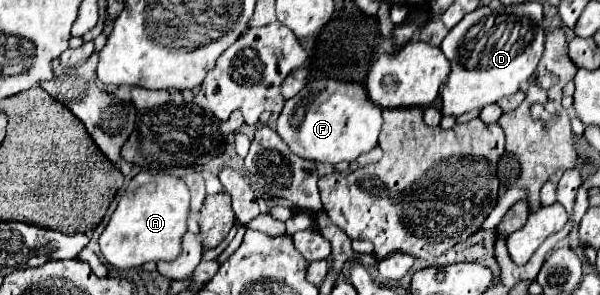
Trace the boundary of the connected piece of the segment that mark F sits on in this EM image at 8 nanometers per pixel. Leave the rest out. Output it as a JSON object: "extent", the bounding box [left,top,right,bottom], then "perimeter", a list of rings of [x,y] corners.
{"extent":[277,78,381,164],"perimeter":[[[321,78],[309,82],[297,96],[285,102],[277,120],[277,134],[293,154],[315,162],[337,164],[353,162],[375,148],[381,124],[381,108],[367,98],[361,84]]]}

